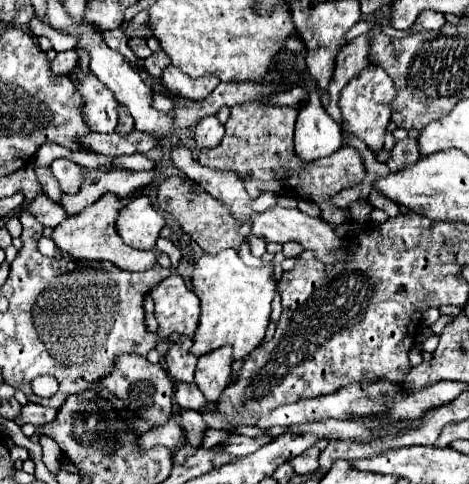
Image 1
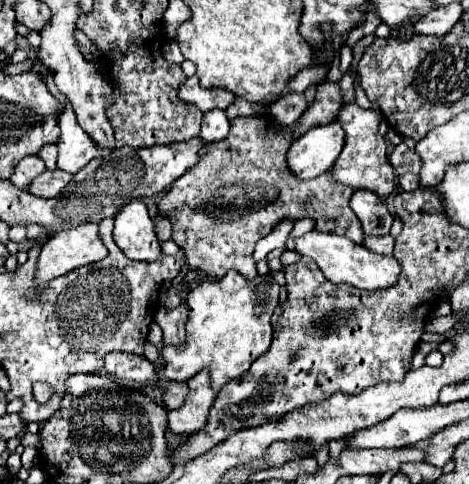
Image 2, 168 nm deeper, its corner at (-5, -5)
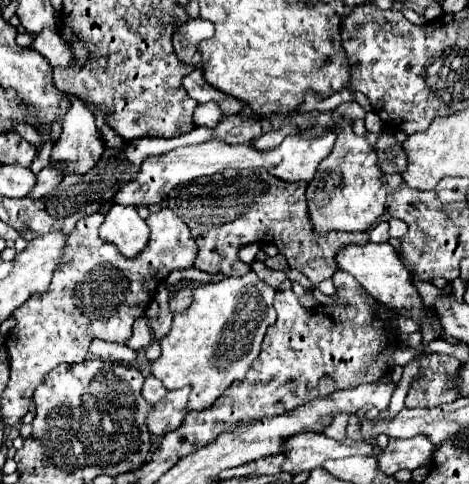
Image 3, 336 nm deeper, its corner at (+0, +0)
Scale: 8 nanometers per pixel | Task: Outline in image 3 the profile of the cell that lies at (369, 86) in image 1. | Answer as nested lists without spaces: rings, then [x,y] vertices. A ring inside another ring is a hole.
[[[351,101],[343,103],[335,109],[341,119],[335,123],[337,141],[333,151],[319,163],[313,183],[307,187],[307,203],[309,217],[313,219],[313,227],[319,233],[337,229],[337,231],[369,231],[385,211],[387,199],[387,181],[385,173],[377,165],[377,153],[367,141],[365,135],[357,135],[353,131],[353,123],[357,119],[365,119],[365,109]]]

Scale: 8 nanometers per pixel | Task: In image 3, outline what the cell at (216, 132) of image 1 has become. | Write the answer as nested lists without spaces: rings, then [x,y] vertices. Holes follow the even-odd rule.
[[[209,103],[209,105],[197,105],[195,115],[193,115],[193,123],[199,125],[199,127],[207,127],[207,129],[213,129],[221,119],[223,119],[223,113],[213,103]]]

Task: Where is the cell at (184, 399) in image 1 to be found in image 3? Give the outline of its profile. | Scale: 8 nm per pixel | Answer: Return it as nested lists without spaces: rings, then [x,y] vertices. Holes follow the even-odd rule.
[[[149,375],[147,379],[145,379],[145,385],[143,385],[143,397],[151,403],[151,405],[155,405],[157,401],[161,401],[165,395],[167,395],[169,391],[161,385],[161,381],[157,381],[153,375]]]

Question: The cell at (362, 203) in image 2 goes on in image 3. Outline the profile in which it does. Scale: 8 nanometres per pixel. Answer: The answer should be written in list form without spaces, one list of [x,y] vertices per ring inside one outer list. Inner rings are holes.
[[[377,223],[373,229],[369,229],[369,241],[383,243],[389,239],[389,223]]]

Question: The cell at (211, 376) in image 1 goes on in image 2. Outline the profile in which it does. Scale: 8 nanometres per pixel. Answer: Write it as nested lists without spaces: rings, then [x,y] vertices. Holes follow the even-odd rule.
[[[202,370],[198,376],[188,382],[188,398],[182,408],[168,412],[168,428],[172,434],[192,434],[204,428],[206,416],[214,404],[214,390],[208,382],[208,370]]]

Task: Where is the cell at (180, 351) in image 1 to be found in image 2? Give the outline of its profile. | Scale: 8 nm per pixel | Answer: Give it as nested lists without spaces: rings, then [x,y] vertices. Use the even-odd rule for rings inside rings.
[[[180,304],[174,310],[160,308],[156,312],[156,324],[164,332],[164,344],[182,344],[184,342],[184,326],[188,322],[188,306]]]

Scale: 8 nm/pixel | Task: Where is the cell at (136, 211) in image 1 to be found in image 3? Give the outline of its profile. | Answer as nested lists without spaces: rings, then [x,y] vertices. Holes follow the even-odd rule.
[[[113,203],[113,207],[109,209],[109,213],[105,215],[105,221],[103,221],[101,229],[99,229],[99,235],[101,235],[103,241],[113,243],[125,257],[135,257],[149,243],[149,227],[139,217],[135,205],[119,205],[119,203]]]

